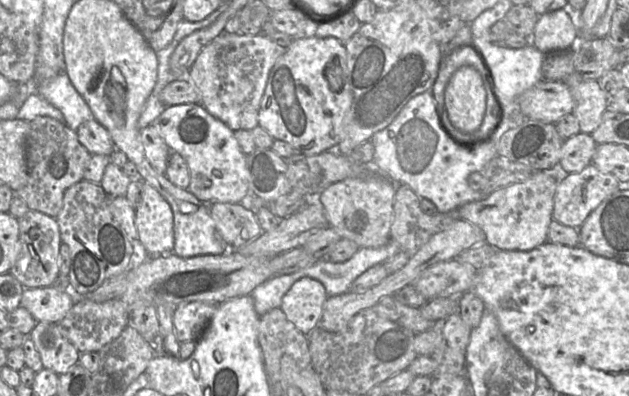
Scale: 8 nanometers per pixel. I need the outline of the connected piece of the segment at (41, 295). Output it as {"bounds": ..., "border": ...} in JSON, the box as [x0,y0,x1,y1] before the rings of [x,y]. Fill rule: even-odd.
{"bounds":[20,286,75,323],"border":[[[51,286],[25,288],[20,307],[27,309],[38,322],[58,323],[75,302],[71,291],[59,291]]]}

